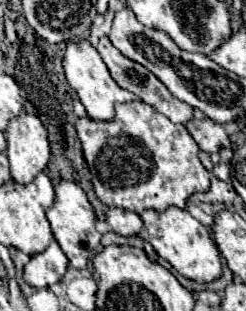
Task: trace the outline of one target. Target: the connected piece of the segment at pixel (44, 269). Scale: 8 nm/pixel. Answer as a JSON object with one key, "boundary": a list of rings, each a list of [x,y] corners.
{"boundary":[[[56,241],[48,245],[46,251],[32,255],[24,267],[24,281],[36,289],[50,287],[58,283],[68,269],[68,259]]]}

